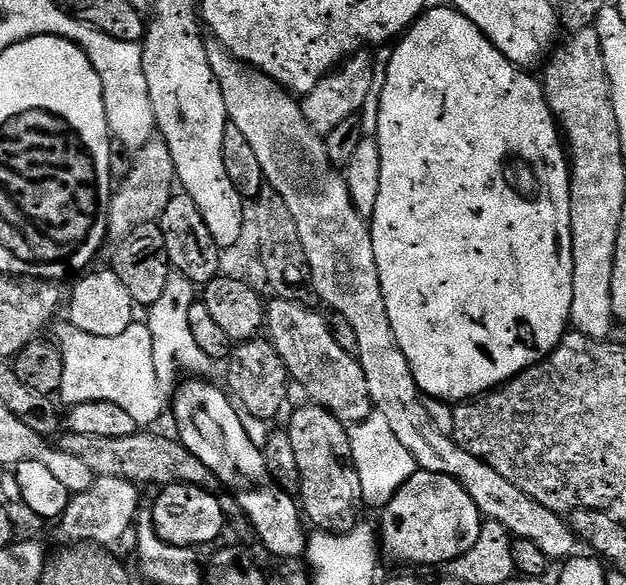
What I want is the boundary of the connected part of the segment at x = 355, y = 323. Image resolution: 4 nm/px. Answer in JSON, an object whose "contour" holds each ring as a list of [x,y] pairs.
{"contour":[[[206,41],[205,47],[211,72],[223,92],[229,122],[247,136],[267,185],[279,192],[295,220],[295,228],[299,228],[316,297],[321,297],[332,313],[343,316],[355,331],[355,357],[361,363],[363,376],[367,376],[367,392],[371,392],[374,411],[391,424],[391,432],[399,436],[399,444],[411,452],[420,469],[458,482],[488,521],[503,524],[513,538],[531,540],[551,560],[574,557],[573,549],[578,548],[579,541],[562,515],[543,508],[527,492],[519,492],[511,480],[503,480],[495,468],[480,462],[471,452],[463,452],[452,437],[443,435],[431,422],[407,358],[395,340],[395,332],[391,332],[391,320],[387,320],[370,223],[355,208],[344,173],[331,164],[325,139],[307,124],[300,101],[256,66],[239,61],[220,42]]]}

